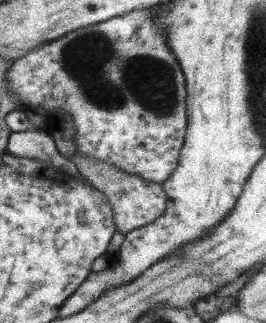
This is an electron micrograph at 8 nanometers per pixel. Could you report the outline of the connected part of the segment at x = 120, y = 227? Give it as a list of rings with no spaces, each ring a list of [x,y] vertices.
[[[73,157],[70,161],[76,166],[76,170],[86,183],[108,199],[108,203],[112,206],[115,228],[123,235],[128,231],[151,224],[154,219],[162,215],[167,198],[160,184],[151,183],[122,169],[94,161],[94,159]]]

